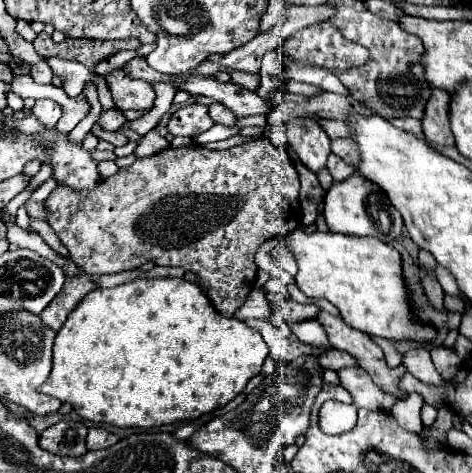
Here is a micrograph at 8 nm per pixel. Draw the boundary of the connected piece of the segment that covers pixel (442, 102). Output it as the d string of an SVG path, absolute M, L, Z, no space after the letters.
M433 88L433 94L425 106L423 116L423 134L429 142L439 146L455 146L455 138L449 126L449 104L451 94L441 88Z

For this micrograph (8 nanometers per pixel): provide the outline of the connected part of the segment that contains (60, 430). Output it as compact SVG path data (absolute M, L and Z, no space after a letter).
M61 420L41 432L39 446L59 456L81 456L87 452L85 438L87 438L87 426L83 422Z

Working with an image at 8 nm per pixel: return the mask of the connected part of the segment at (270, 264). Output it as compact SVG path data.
M265 242L261 248L259 248L259 252L257 252L257 256L255 256L255 264L259 266L259 270L265 270L269 276L275 276L275 268L277 268L277 264L275 264L275 260L271 258L271 242Z

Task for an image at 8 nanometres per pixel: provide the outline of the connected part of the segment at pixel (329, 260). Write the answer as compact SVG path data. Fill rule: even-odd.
M303 224L283 238L297 260L299 272L295 276L299 290L309 298L325 298L335 304L341 318L365 334L381 338L409 338L427 342L435 330L413 320L401 272L399 252L379 238L359 238L333 232L307 232Z

